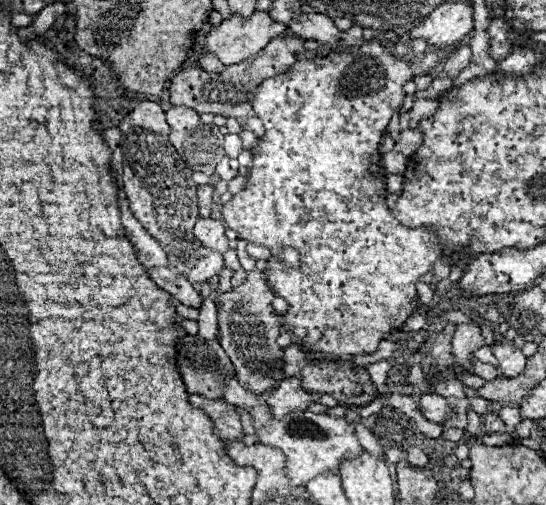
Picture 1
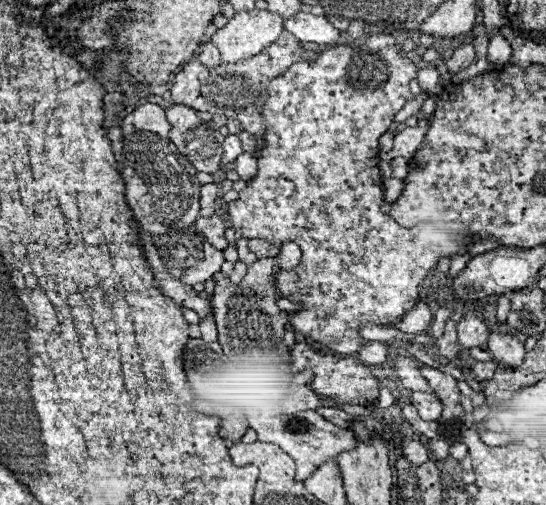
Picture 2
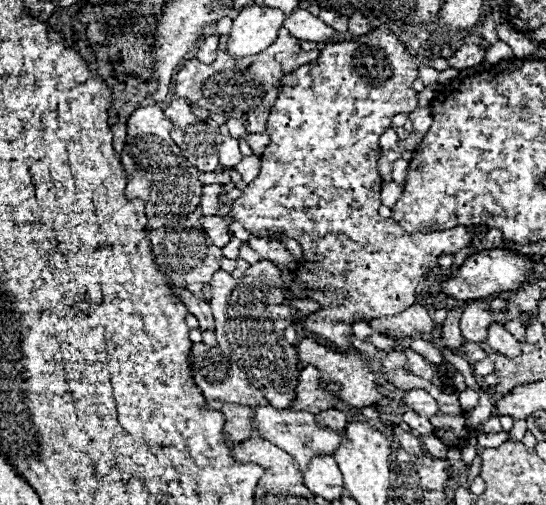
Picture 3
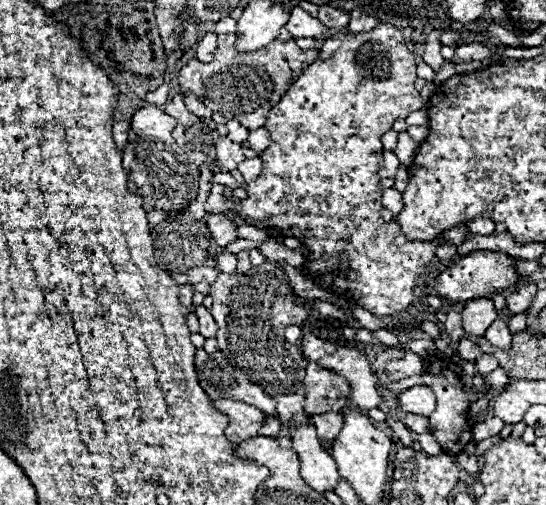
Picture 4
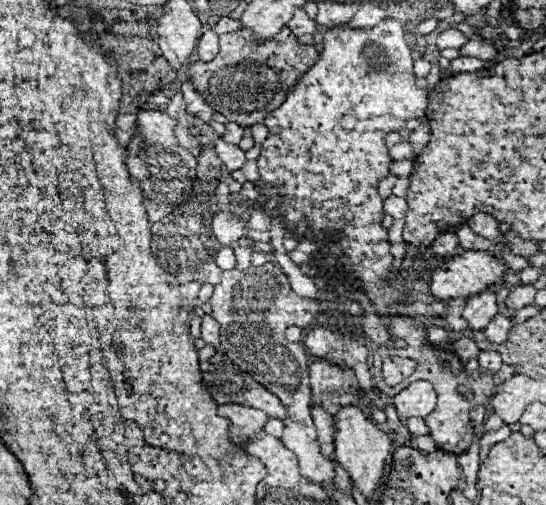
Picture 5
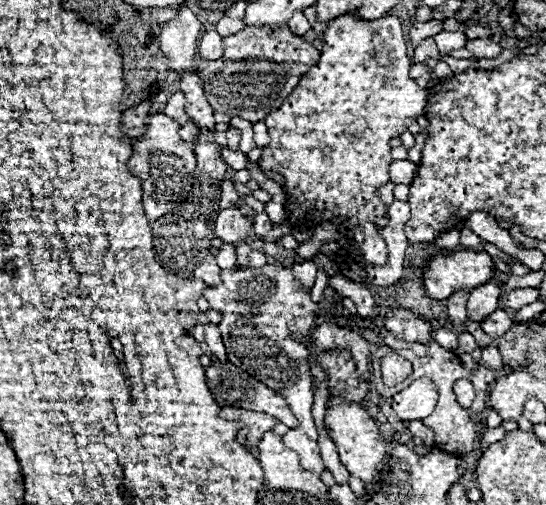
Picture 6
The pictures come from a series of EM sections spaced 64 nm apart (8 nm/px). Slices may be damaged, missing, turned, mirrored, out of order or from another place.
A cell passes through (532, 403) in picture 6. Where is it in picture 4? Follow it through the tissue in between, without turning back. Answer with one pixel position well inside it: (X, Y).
(543, 420)

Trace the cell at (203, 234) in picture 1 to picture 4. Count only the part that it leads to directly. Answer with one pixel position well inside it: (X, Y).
(224, 231)

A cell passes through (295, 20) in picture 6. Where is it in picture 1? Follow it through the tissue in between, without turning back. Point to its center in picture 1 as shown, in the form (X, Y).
(310, 27)

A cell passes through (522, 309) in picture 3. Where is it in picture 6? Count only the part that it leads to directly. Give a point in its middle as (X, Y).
(520, 297)

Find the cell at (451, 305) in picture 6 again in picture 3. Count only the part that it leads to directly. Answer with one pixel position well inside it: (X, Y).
(452, 337)

